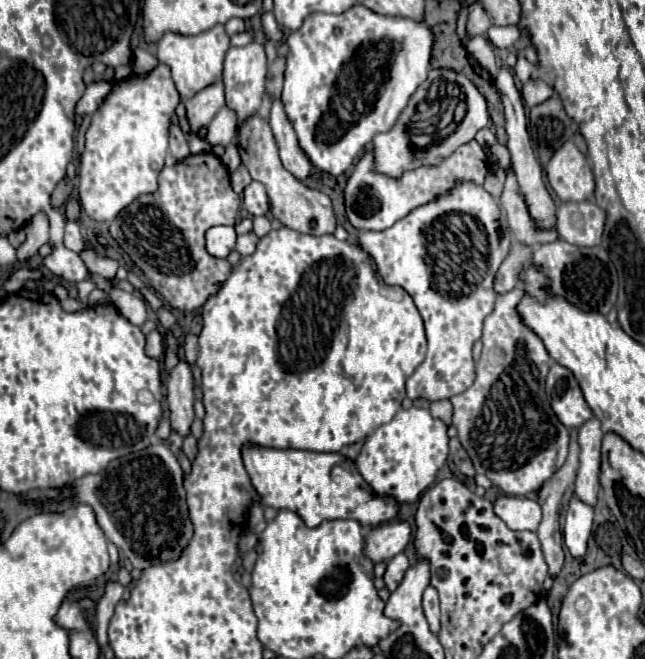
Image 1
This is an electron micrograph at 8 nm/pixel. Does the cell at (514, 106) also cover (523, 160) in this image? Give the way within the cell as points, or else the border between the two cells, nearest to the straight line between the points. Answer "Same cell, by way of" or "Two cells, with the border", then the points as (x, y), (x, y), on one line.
Same cell, by way of (519, 132)

